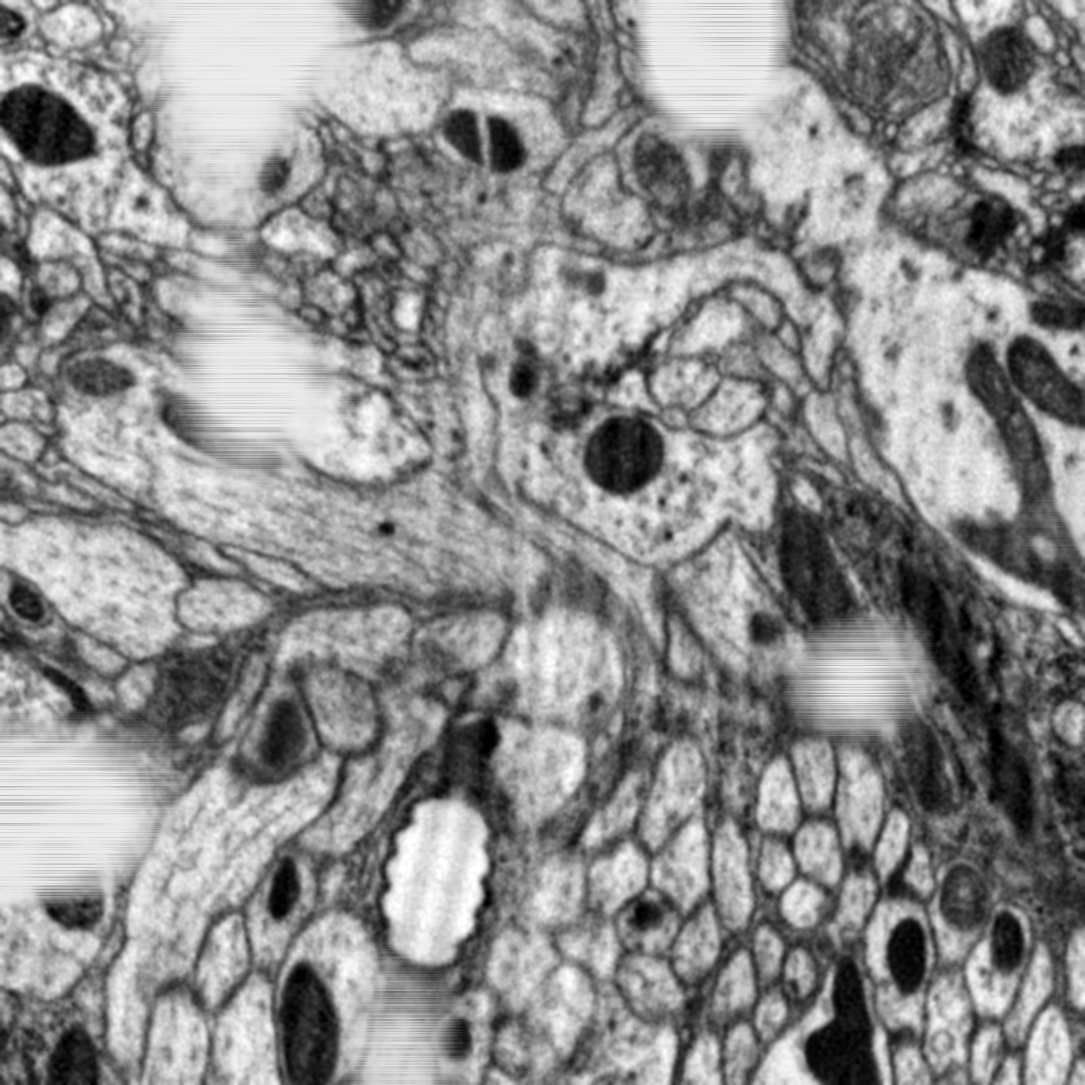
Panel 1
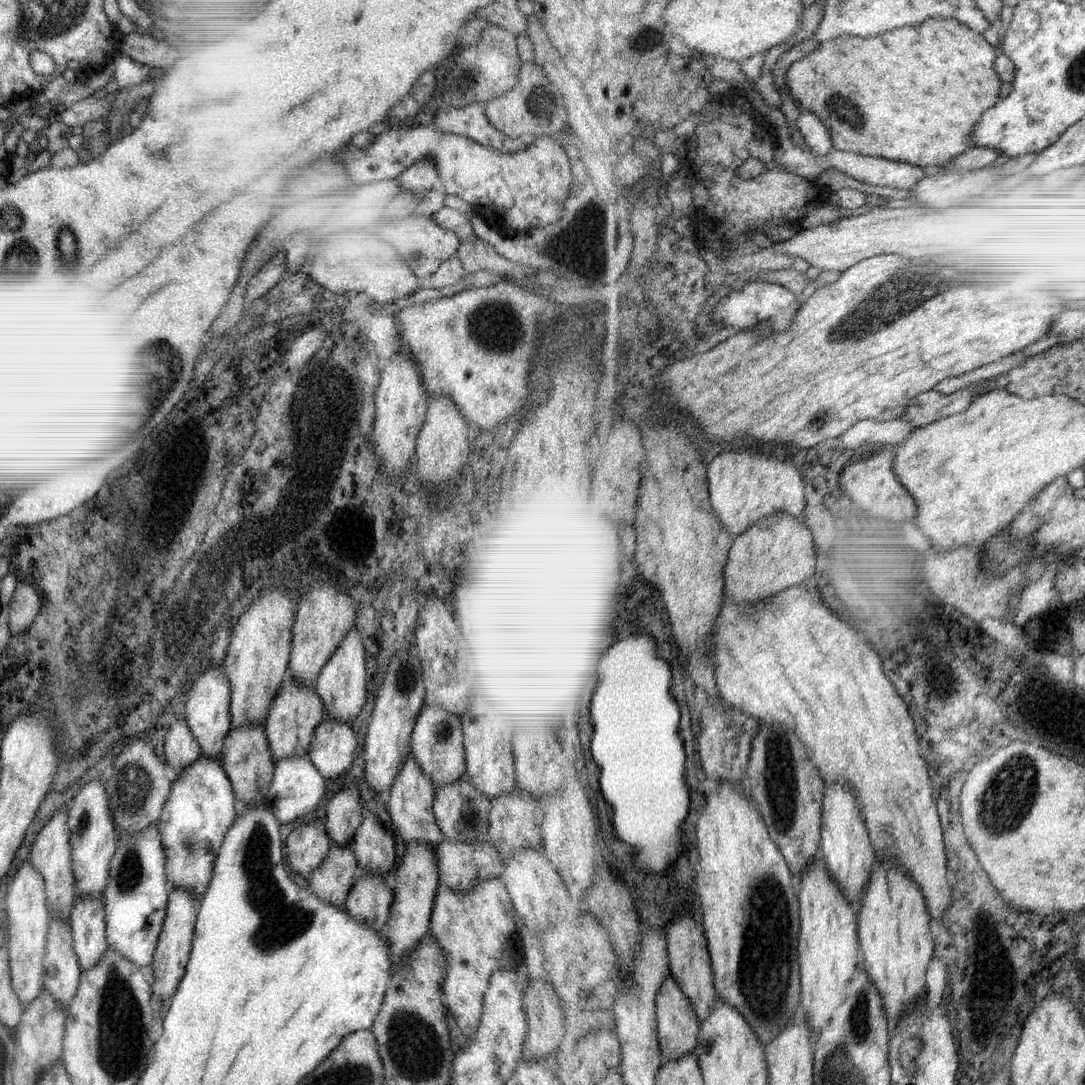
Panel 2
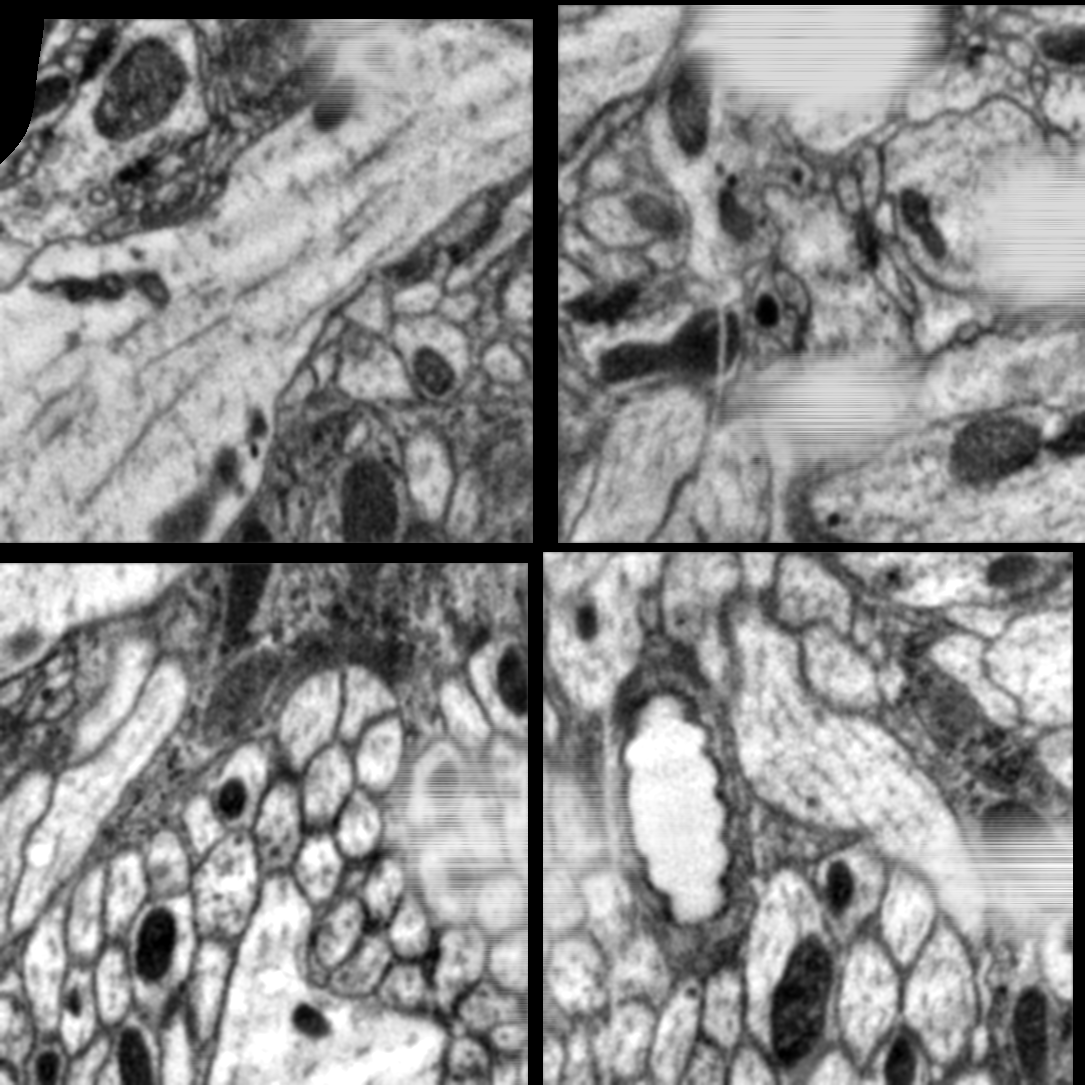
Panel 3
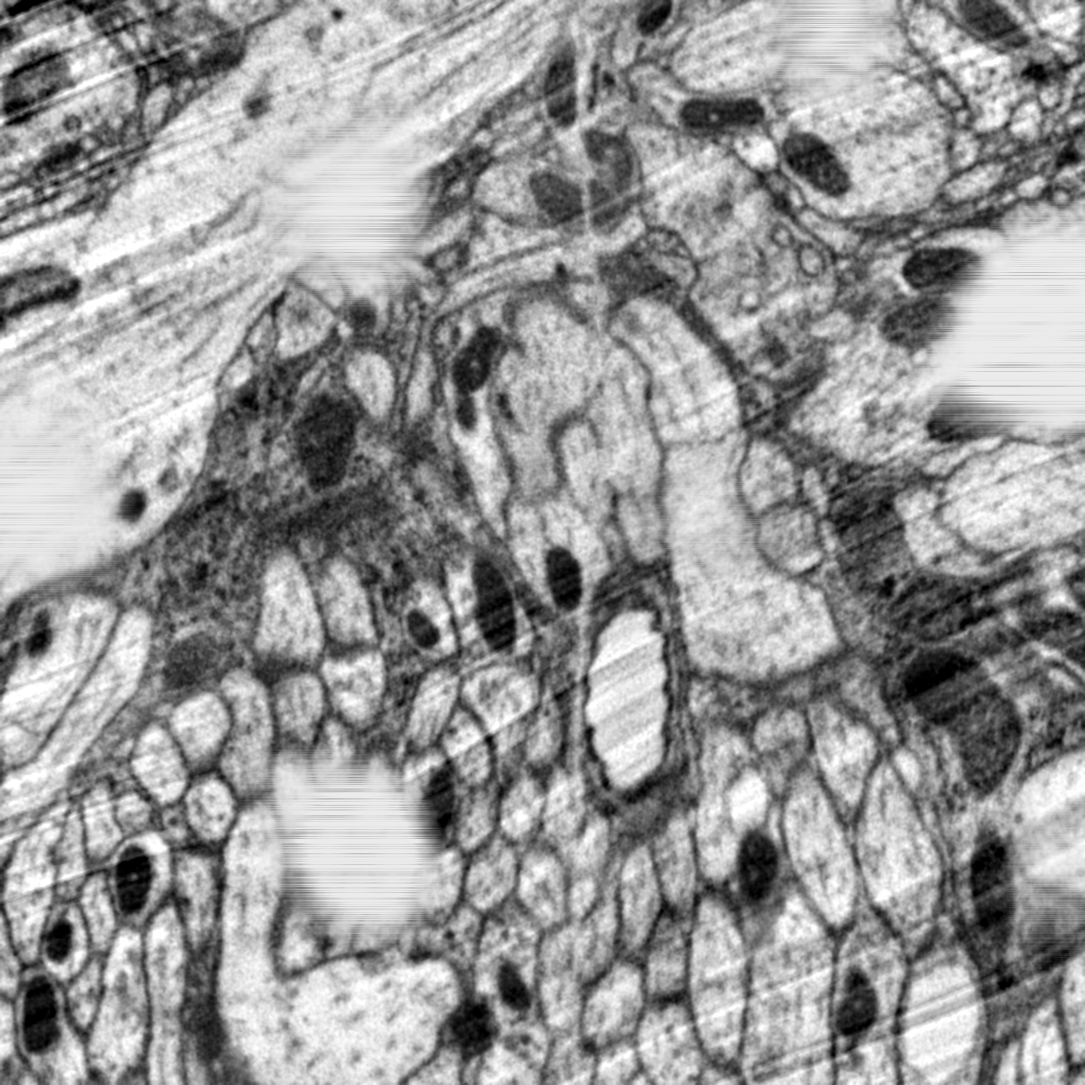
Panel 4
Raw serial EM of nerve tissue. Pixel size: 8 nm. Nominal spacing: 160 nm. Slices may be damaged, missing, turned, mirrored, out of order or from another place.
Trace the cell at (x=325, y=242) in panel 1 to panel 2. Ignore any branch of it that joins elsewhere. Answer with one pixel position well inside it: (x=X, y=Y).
(x=818, y=139)

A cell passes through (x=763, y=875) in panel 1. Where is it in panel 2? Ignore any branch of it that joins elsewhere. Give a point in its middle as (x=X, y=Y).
(x=332, y=751)

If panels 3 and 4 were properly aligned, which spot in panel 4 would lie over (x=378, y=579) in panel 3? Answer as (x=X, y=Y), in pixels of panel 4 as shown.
(x=335, y=536)

